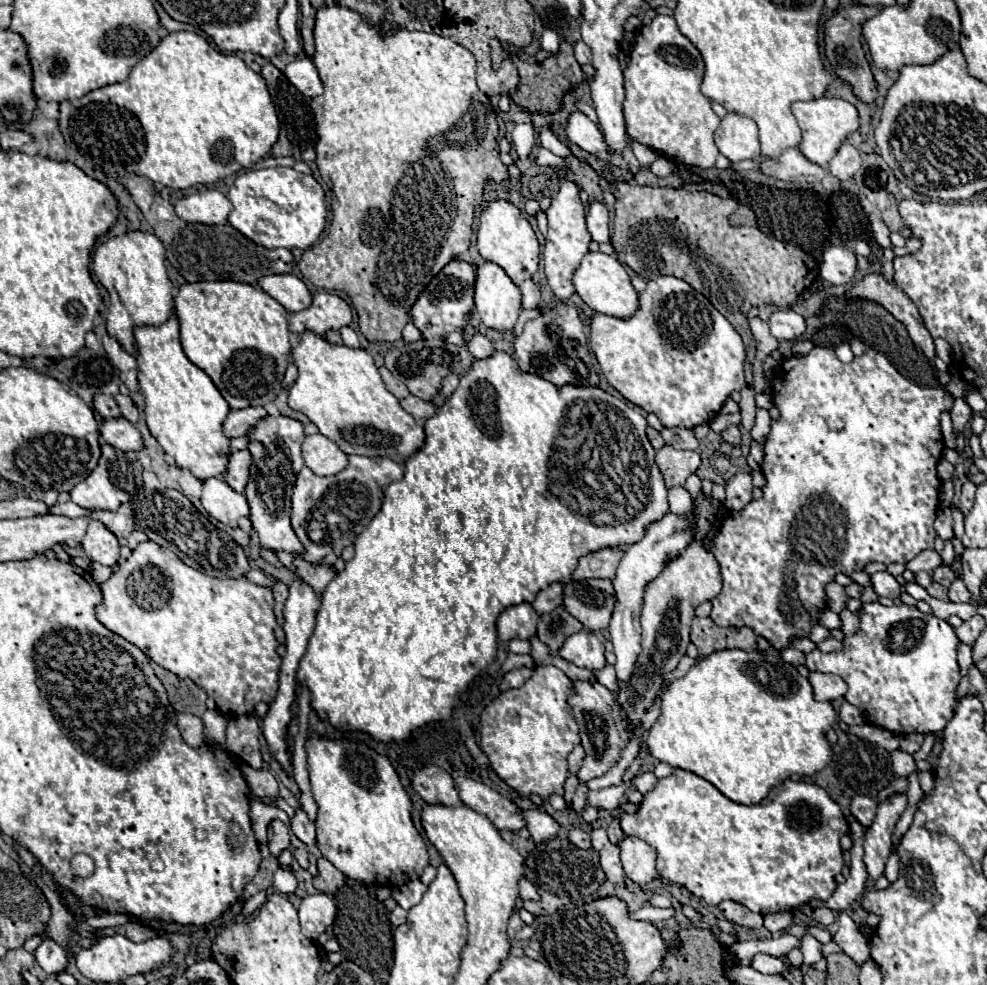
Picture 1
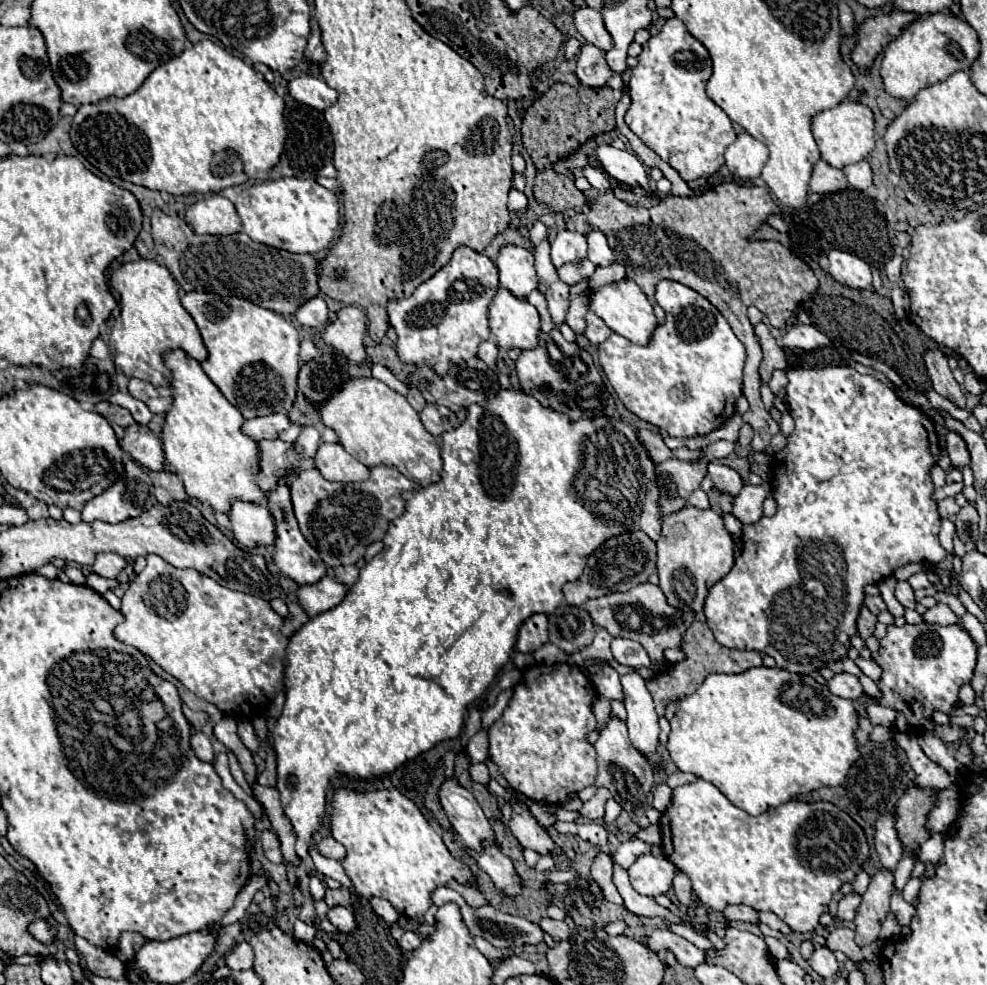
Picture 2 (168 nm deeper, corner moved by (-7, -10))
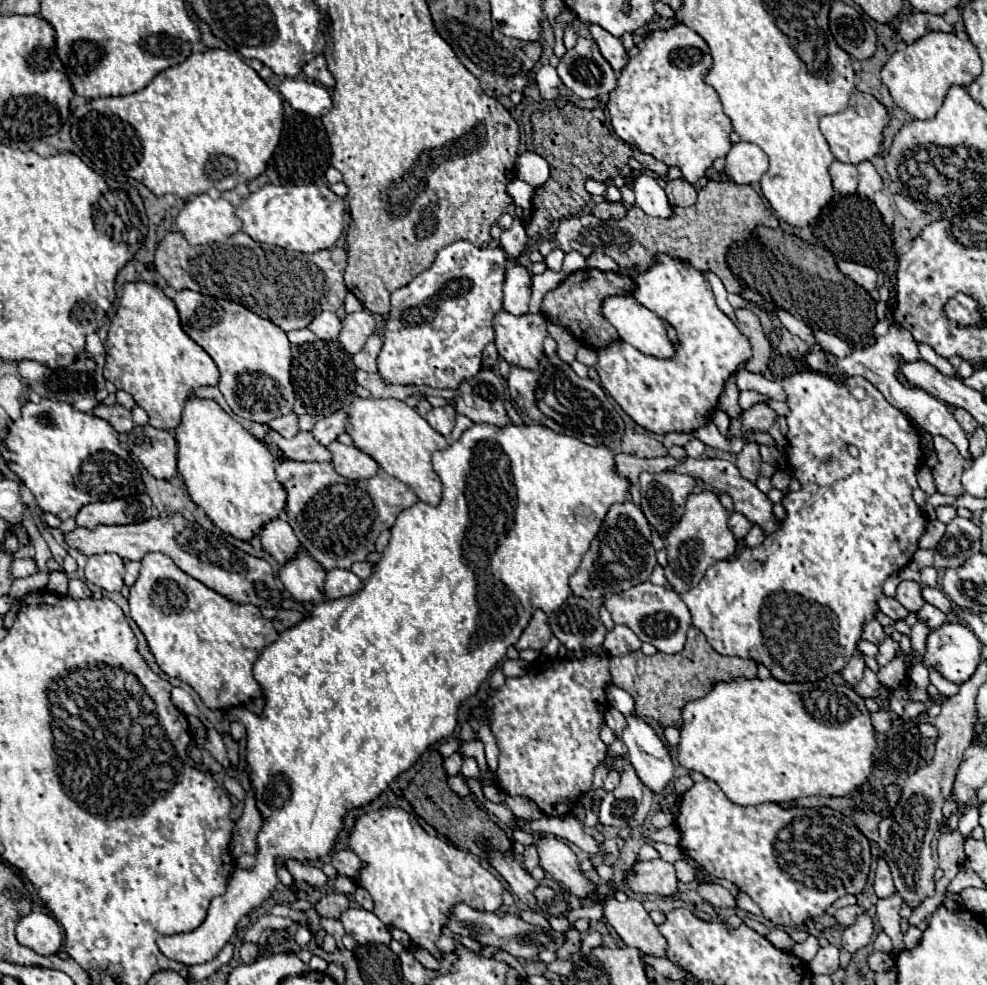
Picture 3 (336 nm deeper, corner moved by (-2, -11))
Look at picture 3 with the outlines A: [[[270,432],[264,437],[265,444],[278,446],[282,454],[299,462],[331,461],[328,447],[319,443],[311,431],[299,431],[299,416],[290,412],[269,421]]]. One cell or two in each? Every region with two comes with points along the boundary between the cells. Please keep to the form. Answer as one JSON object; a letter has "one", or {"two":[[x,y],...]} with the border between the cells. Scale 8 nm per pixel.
{"A":{"two":[[271,430],[276,430],[286,437],[293,436],[299,431]]}}

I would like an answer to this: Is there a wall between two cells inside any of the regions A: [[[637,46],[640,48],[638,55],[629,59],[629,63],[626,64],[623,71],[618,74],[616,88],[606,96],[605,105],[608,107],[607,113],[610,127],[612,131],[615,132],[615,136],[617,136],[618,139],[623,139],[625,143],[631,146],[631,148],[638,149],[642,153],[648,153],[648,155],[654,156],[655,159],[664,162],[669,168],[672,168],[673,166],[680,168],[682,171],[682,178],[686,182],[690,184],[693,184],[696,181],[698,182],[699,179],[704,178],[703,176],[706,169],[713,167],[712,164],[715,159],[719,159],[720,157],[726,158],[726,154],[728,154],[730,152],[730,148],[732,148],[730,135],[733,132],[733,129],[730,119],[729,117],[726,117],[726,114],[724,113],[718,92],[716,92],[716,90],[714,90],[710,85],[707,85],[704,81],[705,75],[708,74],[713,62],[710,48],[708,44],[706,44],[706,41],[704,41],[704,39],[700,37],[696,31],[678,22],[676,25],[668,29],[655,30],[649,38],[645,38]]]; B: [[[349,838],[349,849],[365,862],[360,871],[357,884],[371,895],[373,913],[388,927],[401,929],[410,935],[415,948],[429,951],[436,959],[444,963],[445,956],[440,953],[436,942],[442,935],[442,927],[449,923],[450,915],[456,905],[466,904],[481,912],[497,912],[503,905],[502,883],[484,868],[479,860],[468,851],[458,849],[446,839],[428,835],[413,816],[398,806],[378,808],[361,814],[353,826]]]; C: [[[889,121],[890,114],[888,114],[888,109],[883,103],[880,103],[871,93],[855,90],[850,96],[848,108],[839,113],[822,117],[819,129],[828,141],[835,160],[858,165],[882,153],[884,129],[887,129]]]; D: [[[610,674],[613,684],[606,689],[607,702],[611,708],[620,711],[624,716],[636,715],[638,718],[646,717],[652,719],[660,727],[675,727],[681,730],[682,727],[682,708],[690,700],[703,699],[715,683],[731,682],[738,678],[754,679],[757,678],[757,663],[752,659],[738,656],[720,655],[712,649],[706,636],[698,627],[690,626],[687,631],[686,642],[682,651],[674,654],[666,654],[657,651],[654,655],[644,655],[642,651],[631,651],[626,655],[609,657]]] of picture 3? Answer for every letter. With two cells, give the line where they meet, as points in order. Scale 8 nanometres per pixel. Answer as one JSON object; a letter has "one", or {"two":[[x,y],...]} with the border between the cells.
{"A":"one","B":"one","C":"one","D":{"two":[[613,684],[623,688],[631,696],[634,702],[635,714]]}}

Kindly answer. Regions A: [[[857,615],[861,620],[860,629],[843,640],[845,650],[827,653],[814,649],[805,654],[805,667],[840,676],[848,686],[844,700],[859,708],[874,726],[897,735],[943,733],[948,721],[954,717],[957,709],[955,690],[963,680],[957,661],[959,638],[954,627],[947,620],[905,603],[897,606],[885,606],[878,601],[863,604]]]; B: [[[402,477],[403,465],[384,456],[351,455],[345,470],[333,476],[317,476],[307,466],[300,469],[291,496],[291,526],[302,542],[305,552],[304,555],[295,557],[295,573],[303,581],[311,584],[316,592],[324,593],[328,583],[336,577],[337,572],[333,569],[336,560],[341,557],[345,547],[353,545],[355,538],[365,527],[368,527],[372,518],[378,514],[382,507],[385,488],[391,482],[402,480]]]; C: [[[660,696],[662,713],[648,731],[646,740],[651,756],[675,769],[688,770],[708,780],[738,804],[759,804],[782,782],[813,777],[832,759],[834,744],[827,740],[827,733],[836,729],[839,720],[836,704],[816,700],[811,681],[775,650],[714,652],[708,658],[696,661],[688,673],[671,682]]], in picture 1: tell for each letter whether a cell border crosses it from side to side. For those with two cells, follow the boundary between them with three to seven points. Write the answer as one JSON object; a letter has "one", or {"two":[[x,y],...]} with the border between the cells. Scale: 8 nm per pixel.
{"A":"one","B":{"two":[[300,557],[312,563],[322,563],[332,567]]},"C":"one"}

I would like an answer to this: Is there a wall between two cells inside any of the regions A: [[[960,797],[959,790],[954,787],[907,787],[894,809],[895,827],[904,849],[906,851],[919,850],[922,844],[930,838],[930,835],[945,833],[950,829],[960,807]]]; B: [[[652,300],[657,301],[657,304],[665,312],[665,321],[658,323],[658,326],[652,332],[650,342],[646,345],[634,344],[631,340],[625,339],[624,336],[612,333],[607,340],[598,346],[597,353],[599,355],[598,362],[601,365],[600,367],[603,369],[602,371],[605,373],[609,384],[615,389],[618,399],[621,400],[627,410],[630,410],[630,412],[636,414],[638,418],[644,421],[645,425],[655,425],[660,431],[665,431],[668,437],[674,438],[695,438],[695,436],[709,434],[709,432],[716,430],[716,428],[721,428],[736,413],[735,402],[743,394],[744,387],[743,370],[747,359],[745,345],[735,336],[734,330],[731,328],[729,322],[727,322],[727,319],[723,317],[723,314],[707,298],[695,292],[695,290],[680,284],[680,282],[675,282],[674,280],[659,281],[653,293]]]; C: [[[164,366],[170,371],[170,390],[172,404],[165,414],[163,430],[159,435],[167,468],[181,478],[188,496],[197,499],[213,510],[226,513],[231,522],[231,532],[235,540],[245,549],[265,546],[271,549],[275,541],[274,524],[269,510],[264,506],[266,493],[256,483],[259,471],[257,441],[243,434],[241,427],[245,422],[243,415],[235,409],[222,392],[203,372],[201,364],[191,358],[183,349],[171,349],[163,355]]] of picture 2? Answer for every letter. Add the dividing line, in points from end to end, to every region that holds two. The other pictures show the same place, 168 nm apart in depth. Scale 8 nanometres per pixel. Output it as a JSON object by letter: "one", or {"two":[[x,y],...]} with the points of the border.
{"A":{"two":[[939,788],[934,805],[928,812],[924,824],[930,834]]},"B":"one","C":{"two":[[262,502],[235,498],[230,503],[226,513]]}}

